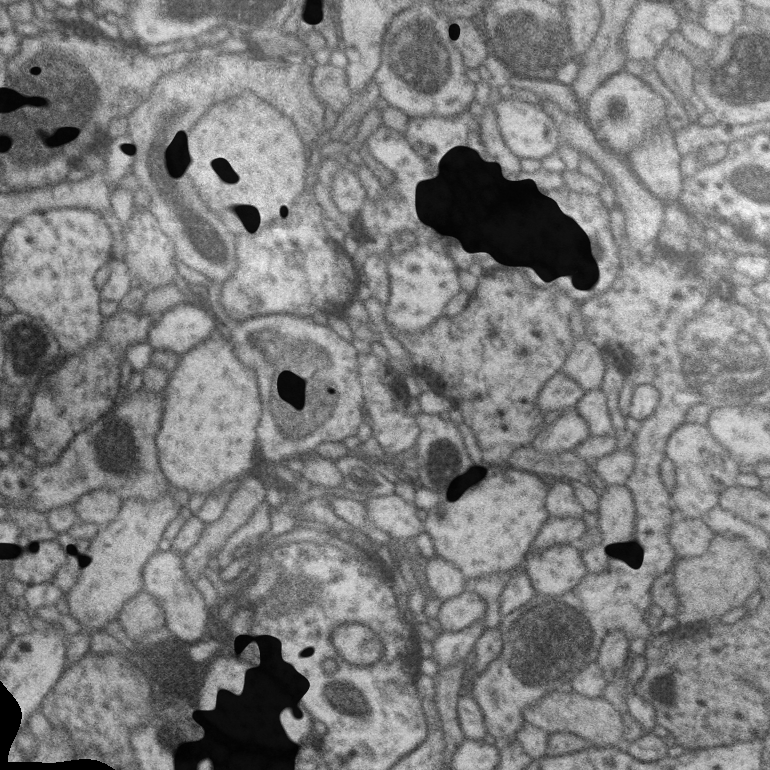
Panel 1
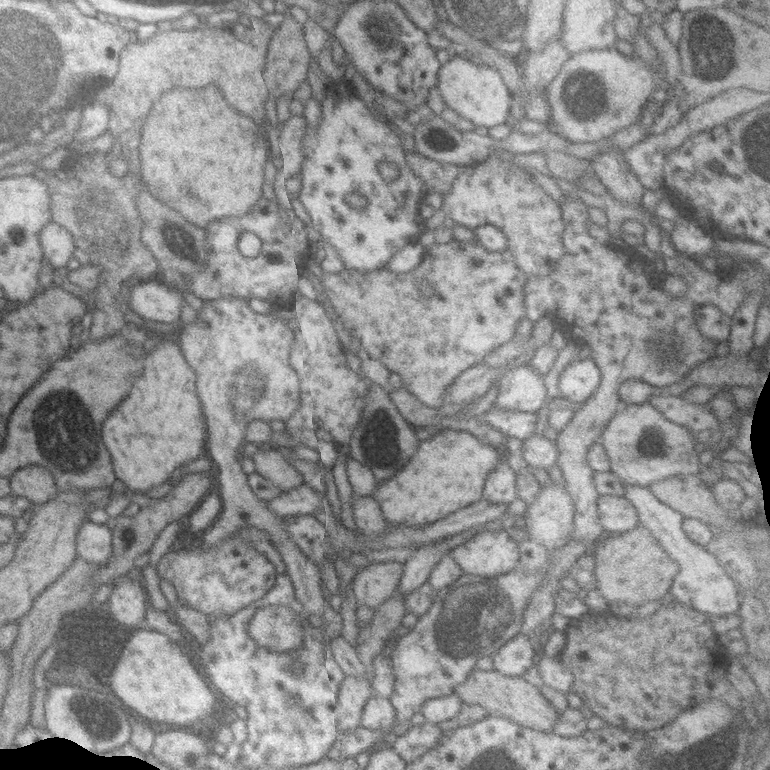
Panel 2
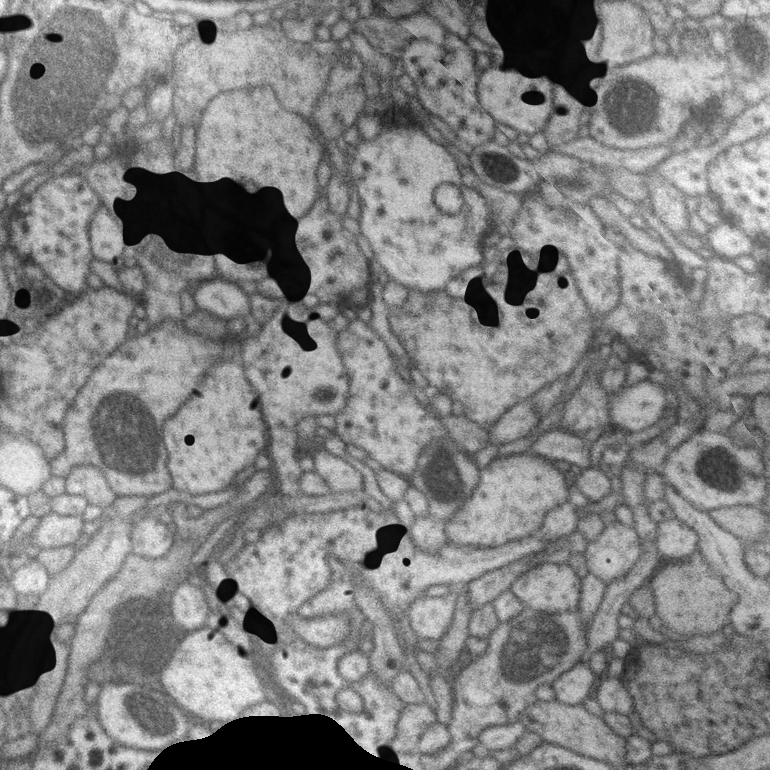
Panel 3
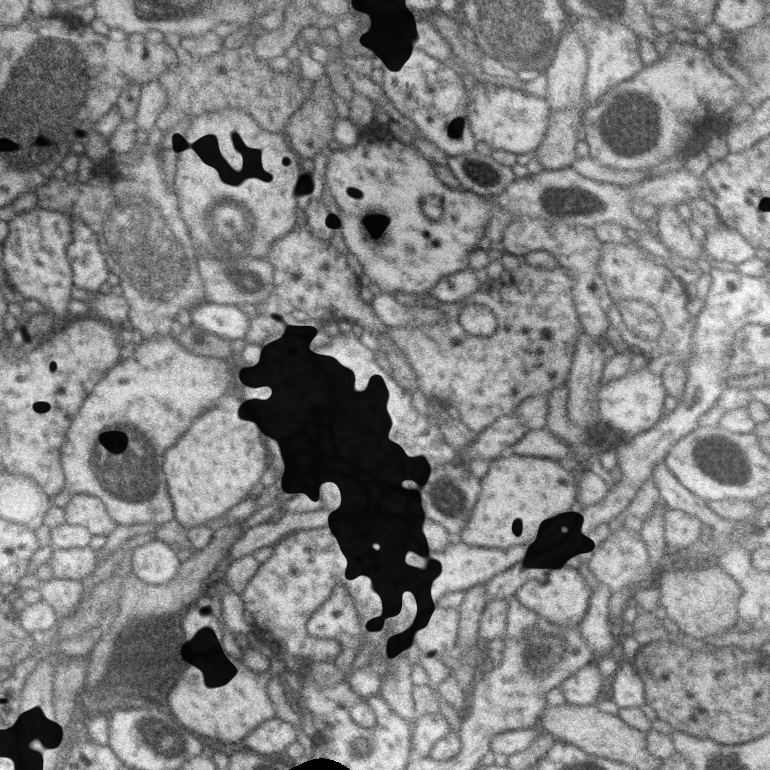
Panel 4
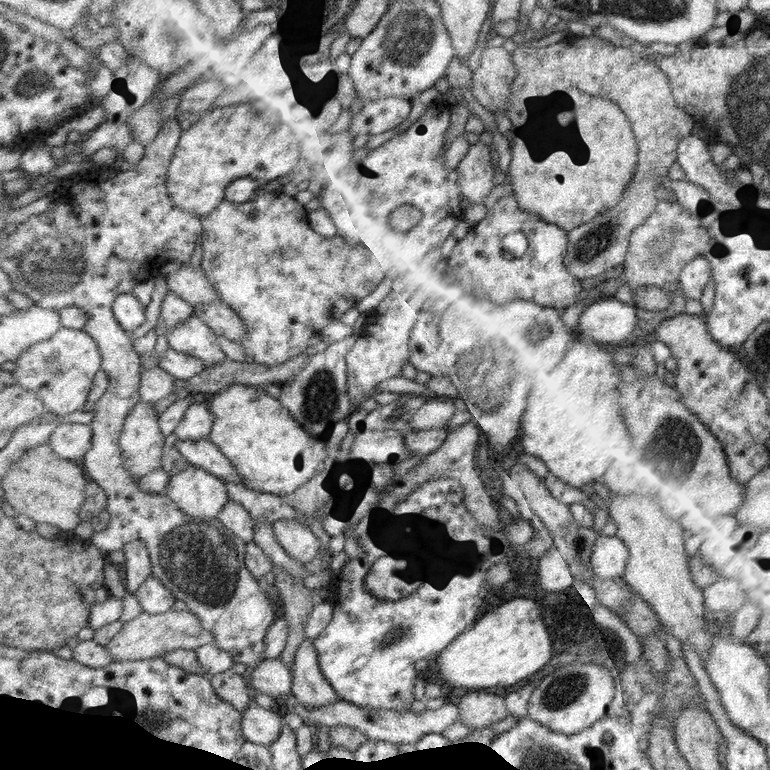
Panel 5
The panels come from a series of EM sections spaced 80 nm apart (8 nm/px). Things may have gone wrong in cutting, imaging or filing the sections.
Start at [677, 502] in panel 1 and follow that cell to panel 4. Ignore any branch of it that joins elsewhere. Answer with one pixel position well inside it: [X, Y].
[714, 464]

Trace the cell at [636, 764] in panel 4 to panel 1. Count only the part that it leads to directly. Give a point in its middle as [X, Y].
[595, 720]

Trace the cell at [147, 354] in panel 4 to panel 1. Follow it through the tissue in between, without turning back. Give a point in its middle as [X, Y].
[119, 453]

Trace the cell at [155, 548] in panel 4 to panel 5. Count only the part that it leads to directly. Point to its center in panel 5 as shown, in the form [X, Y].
[609, 556]

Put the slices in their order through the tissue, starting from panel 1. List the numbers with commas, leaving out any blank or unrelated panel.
1, 5, 2, 3, 4

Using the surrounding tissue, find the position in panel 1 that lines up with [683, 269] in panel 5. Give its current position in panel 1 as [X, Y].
[123, 268]

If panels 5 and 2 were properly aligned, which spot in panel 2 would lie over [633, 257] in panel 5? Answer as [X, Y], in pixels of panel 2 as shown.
[130, 237]

